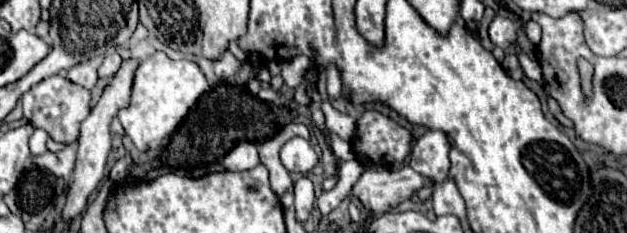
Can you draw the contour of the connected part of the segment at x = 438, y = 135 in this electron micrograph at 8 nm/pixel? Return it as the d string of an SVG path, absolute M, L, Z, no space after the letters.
M427 131L417 139L409 157L409 167L439 183L449 175L449 149L449 139L443 131Z

